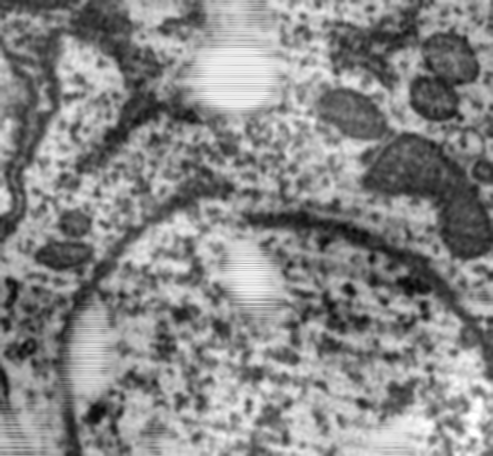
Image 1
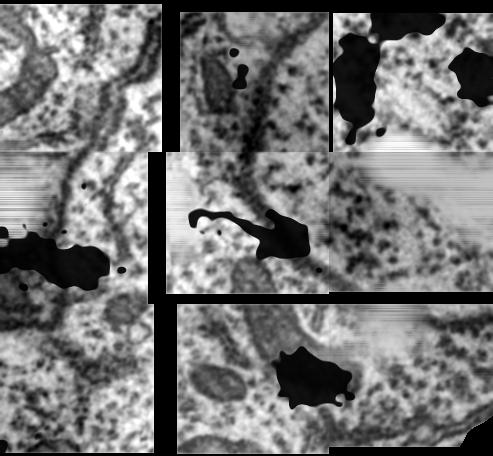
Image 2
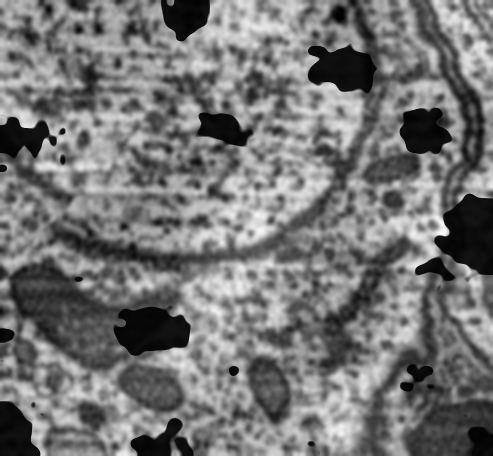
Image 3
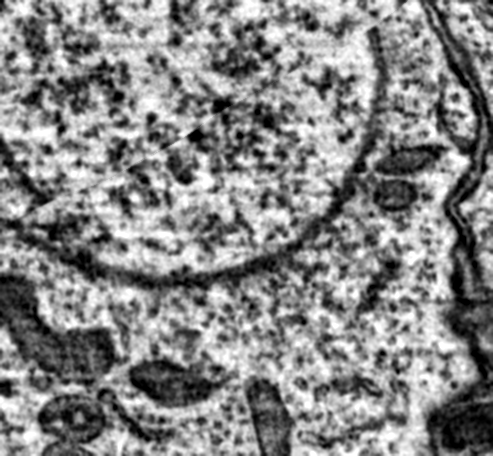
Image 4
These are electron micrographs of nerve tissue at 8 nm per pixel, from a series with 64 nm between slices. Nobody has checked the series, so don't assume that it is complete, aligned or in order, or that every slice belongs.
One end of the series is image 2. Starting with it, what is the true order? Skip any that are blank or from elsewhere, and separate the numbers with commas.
2, 3, 1, 4

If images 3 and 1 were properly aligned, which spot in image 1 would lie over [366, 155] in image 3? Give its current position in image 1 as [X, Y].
[96, 270]

